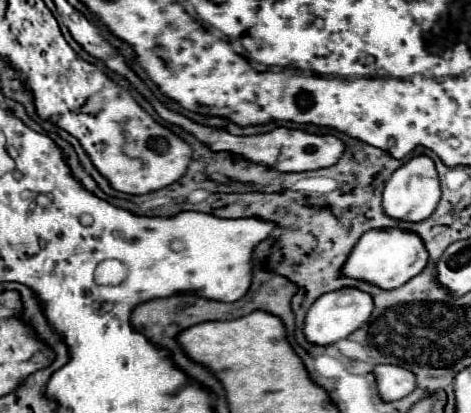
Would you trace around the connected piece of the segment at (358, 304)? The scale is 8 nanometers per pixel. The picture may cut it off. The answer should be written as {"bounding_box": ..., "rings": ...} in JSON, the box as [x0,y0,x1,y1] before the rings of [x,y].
{"bounding_box":[304,287,374,345],"rings":[[[342,287],[336,291],[324,293],[322,297],[316,299],[316,303],[310,307],[310,311],[306,315],[304,335],[310,343],[318,343],[318,345],[336,343],[336,341],[348,337],[350,333],[354,333],[356,329],[360,329],[364,325],[364,321],[368,321],[368,317],[372,315],[372,309],[374,309],[372,295],[358,287]]]}

